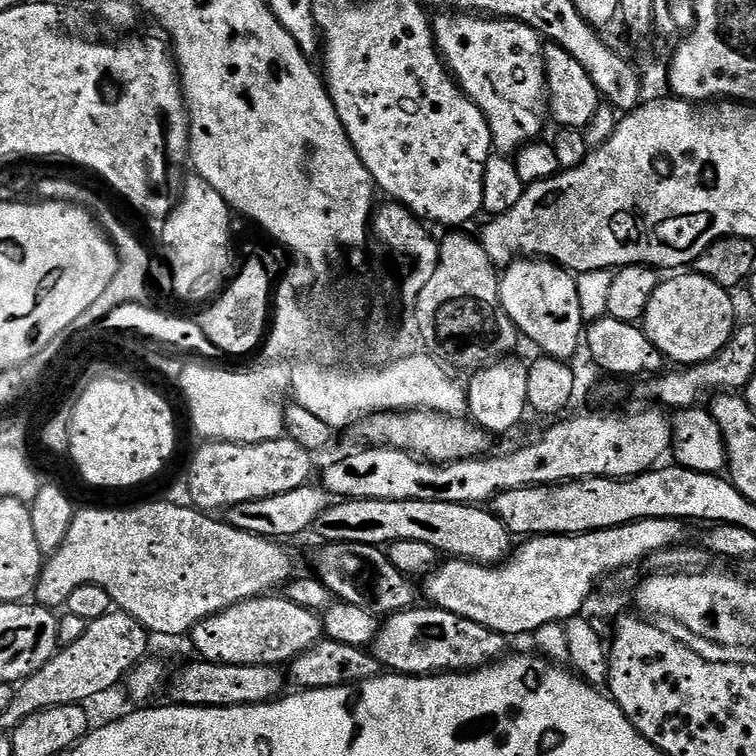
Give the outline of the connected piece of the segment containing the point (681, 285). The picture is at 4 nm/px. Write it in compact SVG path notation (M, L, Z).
M676 274L673 280L659 281L642 321L650 342L654 342L665 361L672 363L673 360L676 366L704 364L714 358L727 346L738 327L736 304L729 289L710 282L705 276L684 275L688 274Z

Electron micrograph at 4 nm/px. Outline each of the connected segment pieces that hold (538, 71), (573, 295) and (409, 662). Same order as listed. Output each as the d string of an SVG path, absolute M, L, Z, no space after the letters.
M440 14L434 20L436 51L444 58L449 72L456 78L460 89L480 107L490 126L492 147L501 156L511 157L525 146L539 141L544 132L544 119L550 116L546 105L548 75L544 65L545 41L529 24L503 18L481 18L476 14Z
M524 258L513 263L500 276L500 297L506 314L514 322L517 332L525 341L533 340L545 356L552 356L555 360L571 361L576 351L581 351L582 341L586 336L586 321L579 306L577 277L566 268L543 258Z
M414 606L405 612L387 617L370 645L372 656L378 658L380 665L389 673L401 676L431 676L446 672L477 672L480 668L487 668L489 664L505 659L509 651L509 637L498 634L486 626L478 626L478 622L470 622L470 618L458 618L458 614L450 614L441 608L420 607Z

